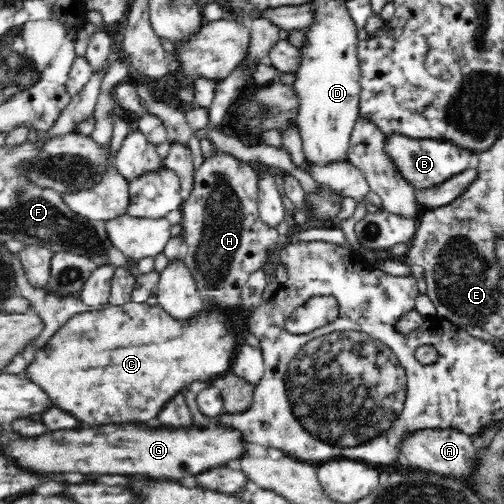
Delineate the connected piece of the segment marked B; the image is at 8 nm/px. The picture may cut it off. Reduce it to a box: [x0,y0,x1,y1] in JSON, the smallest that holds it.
[385,135,474,189]

